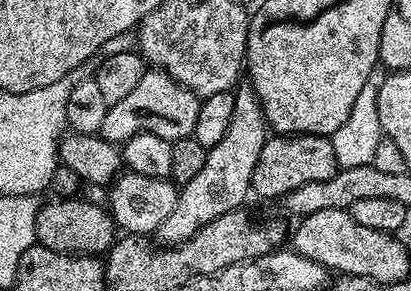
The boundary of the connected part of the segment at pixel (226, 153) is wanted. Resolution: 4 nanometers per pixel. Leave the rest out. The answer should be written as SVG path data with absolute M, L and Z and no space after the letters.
M237 87L235 94L234 115L230 118L230 130L226 138L222 138L218 146L208 149L202 170L179 189L174 211L154 233L157 245L175 246L194 238L194 234L198 234L202 226L214 222L214 218L222 218L222 214L233 212L250 196L254 166L258 166L258 154L262 154L262 146L270 138L270 129L268 121L264 119L260 100L251 87Z

